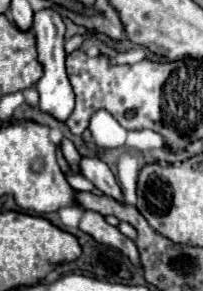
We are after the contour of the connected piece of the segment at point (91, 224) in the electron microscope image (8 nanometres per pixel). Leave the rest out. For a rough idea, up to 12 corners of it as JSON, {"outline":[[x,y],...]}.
{"outline":[[83,211],[79,229],[95,241],[121,249],[135,265],[139,253],[131,239],[109,225],[101,213]]}

